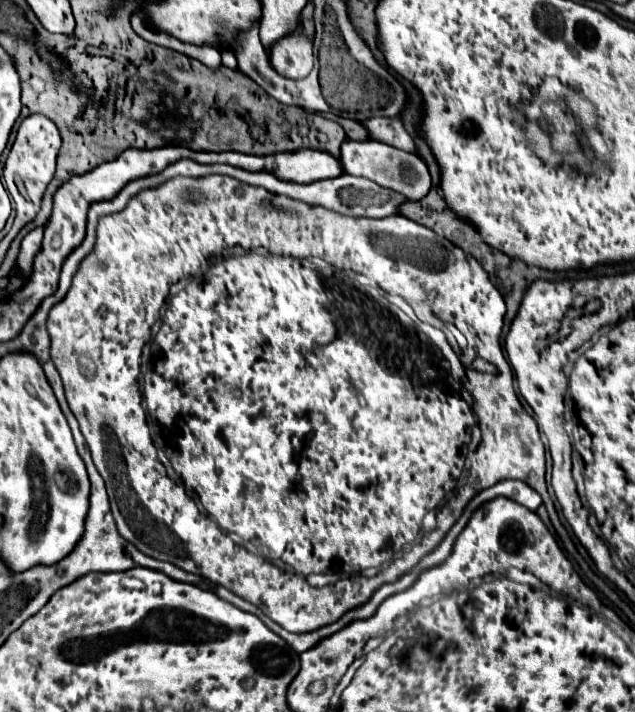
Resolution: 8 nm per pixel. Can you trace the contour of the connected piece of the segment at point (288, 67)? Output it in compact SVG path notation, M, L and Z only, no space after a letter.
M296 27L272 45L270 63L288 79L302 79L312 71L312 41L304 35L302 27Z

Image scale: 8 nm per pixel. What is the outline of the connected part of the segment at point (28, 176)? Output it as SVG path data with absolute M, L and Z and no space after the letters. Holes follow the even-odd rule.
M30 115L30 117L26 117L22 121L22 125L18 129L18 135L16 135L16 141L14 141L14 147L12 147L12 151L10 151L8 159L6 159L6 165L4 165L4 181L8 185L8 193L10 193L12 201L16 205L14 221L22 221L20 229L26 225L24 219L30 217L34 221L34 217L40 211L36 207L40 207L42 193L46 191L48 183L54 177L58 149L60 149L60 133L58 133L56 125L48 117L44 117L44 115ZM18 181L24 183L24 191L18 189Z

